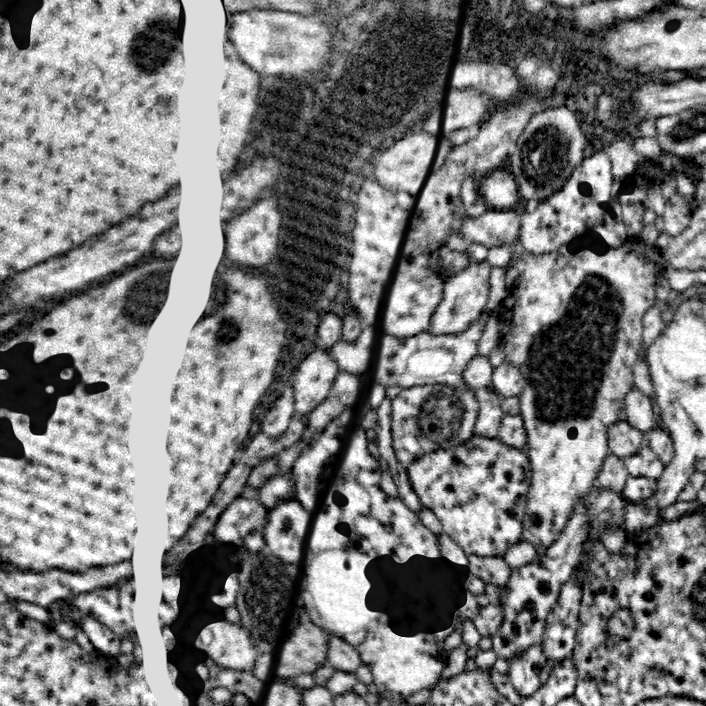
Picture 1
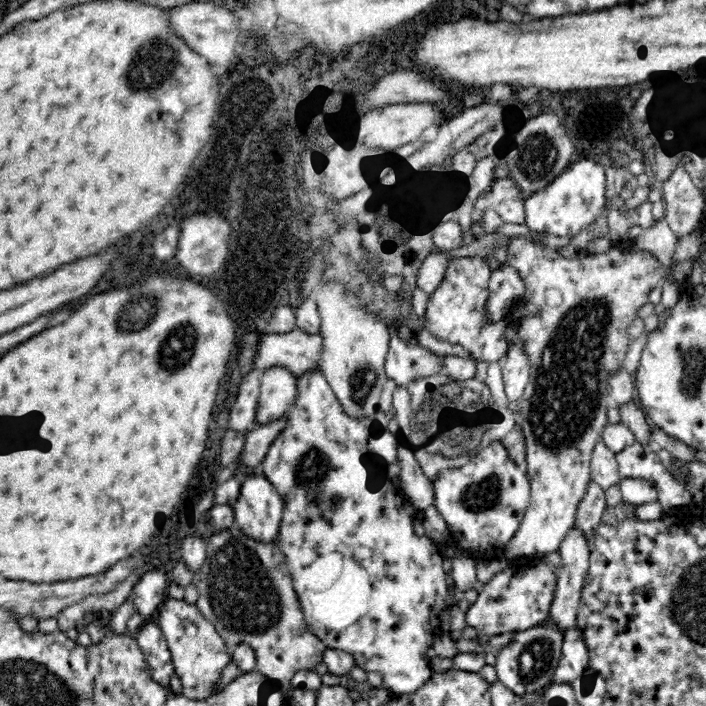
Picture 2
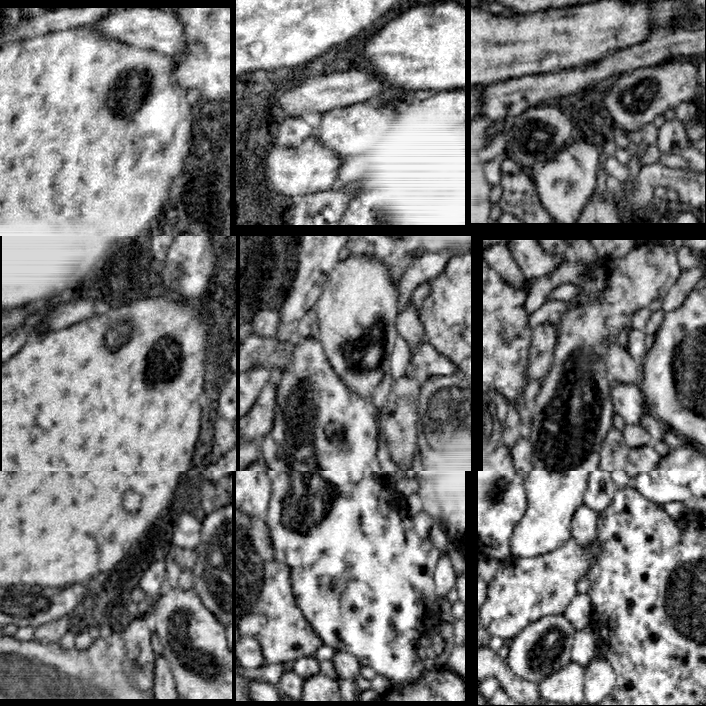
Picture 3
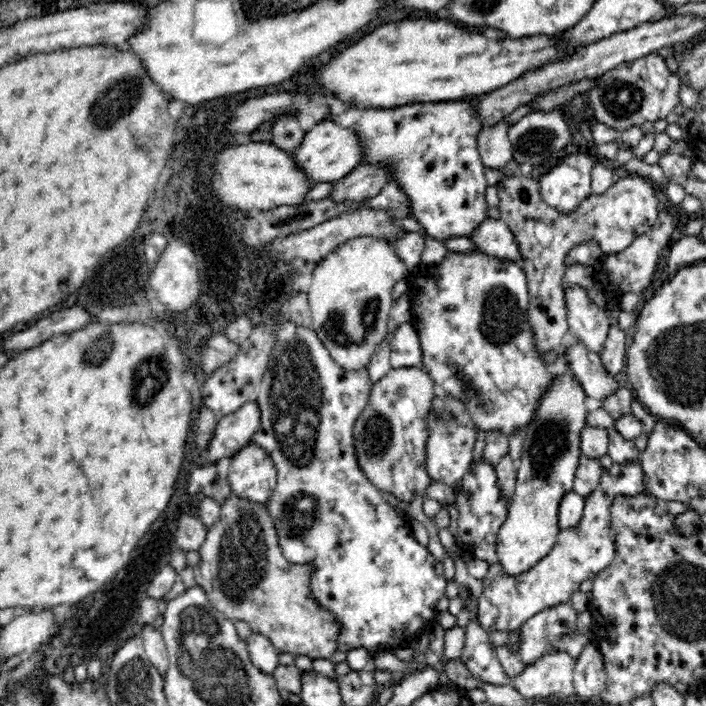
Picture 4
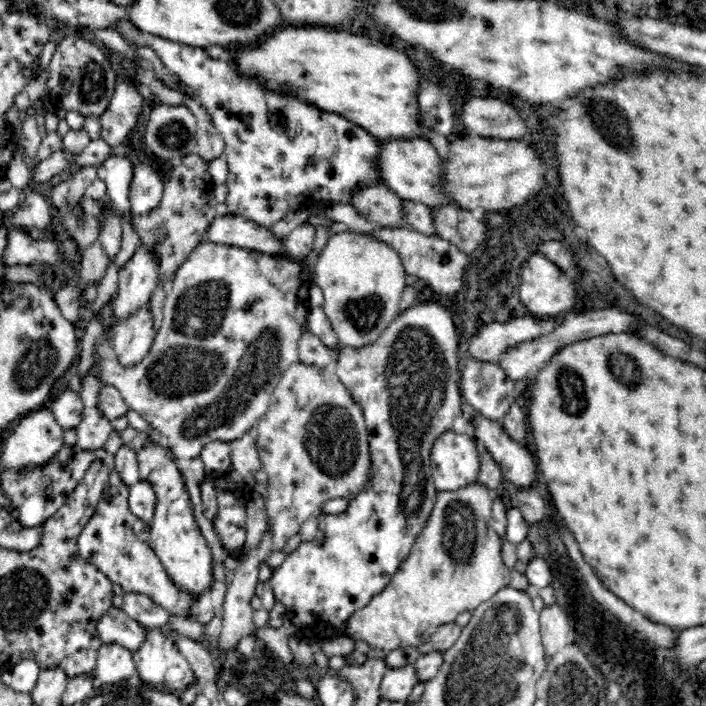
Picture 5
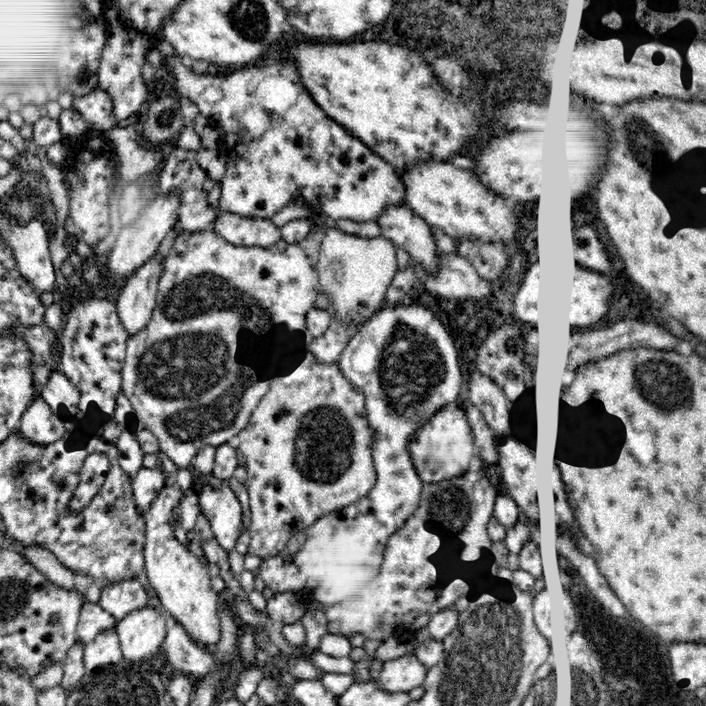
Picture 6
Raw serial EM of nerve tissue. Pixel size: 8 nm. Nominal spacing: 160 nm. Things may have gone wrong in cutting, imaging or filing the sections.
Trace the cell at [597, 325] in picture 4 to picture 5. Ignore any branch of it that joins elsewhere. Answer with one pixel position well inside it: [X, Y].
[137, 278]

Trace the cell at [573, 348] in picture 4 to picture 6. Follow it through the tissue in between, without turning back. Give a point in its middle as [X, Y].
[136, 298]

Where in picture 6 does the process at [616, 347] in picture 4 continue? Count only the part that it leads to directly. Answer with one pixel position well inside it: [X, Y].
[225, 314]

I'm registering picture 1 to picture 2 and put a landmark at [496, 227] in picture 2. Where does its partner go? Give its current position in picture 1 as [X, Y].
[506, 225]

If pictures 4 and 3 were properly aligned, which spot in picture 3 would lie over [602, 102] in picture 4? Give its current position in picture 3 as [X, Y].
[601, 89]

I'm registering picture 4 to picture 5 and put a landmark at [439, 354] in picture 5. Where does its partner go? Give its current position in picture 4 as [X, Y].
[266, 354]

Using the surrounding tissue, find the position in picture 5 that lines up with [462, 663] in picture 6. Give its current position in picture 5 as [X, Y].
[468, 663]

